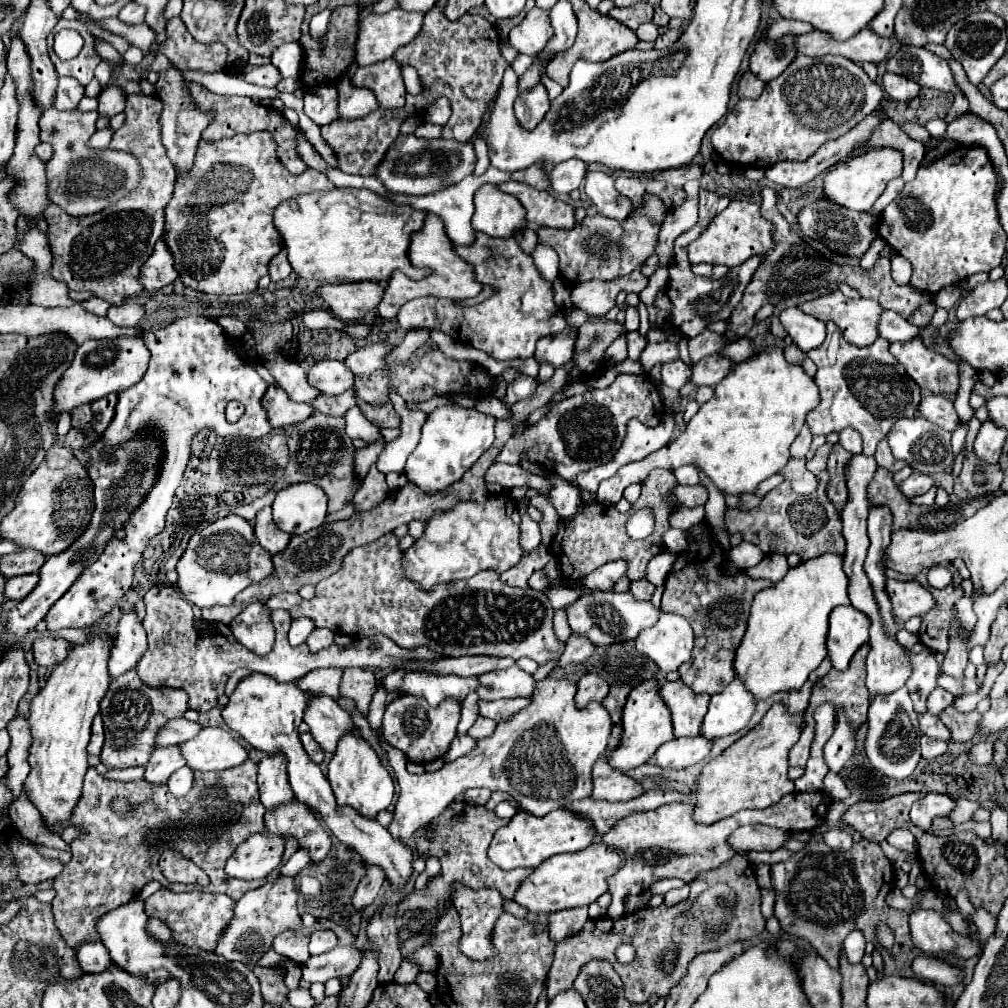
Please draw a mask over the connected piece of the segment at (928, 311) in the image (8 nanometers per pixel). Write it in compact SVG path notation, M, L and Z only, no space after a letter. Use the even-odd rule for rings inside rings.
M925 303L919 311L915 311L915 313L913 313L915 317L911 317L909 321L911 321L911 323L915 323L915 325L919 325L919 327L925 327L925 325L933 319L935 309L937 309L937 307L935 307L933 303Z

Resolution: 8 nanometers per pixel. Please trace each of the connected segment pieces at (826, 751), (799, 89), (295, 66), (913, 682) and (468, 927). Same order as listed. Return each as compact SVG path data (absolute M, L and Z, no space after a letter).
M843 715L837 717L835 731L831 739L823 747L823 759L829 765L829 771L841 771L843 765L849 761L853 749L855 749L855 733L847 725L847 719Z
M799 55L777 79L773 79L773 81L767 83L767 87L763 89L763 93L761 93L759 99L755 99L755 101L751 101L751 99L741 99L741 101L733 107L733 111L727 113L727 117L725 117L725 119L715 127L715 131L713 131L713 149L715 149L715 151L719 153L719 157L723 157L727 163L739 165L739 167L771 167L773 163L785 161L785 159L789 159L789 161L805 161L805 159L809 159L825 141L845 135L845 133L847 133L849 129L853 129L859 121L863 121L867 115L871 115L871 113L881 105L881 101L883 101L883 89L881 89L875 81L871 81L871 79L867 77L867 73L861 69L861 65L857 65L857 63L853 63L853 61L845 59L845 57L835 57L835 55L825 55L825 57Z
M285 43L277 47L271 55L271 63L281 71L283 77L297 77L301 73L301 45L299 43Z
M911 651L907 653L909 653L909 663L911 663L911 675L905 685L909 689L909 695L913 697L913 709L917 709L917 713L923 715L927 713L925 709L927 695L937 685L939 667L933 653L911 653Z
M455 885L453 891L455 891L455 909L461 917L461 929L463 929L463 935L461 935L461 941L459 941L461 953L465 957L469 957L471 961L491 961L491 959L495 959L497 951L493 949L491 937L493 937L493 925L505 913L501 893L497 889L473 891L473 889L467 889L467 887L461 887L461 885Z

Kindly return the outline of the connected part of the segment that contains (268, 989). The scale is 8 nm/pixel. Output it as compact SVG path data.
M247 965L247 967L257 975L265 1001L275 1003L275 1005L281 1005L283 1001L287 1001L289 989L285 987L281 973L277 973L271 967L259 967L259 965Z

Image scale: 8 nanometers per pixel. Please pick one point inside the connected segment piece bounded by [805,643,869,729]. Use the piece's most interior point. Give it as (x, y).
(846, 689)

